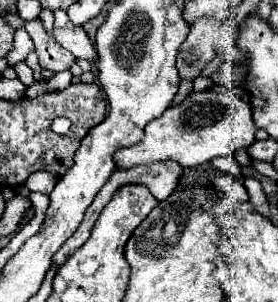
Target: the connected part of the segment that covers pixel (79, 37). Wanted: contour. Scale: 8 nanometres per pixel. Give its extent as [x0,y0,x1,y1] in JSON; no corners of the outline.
[54,22,98,62]

